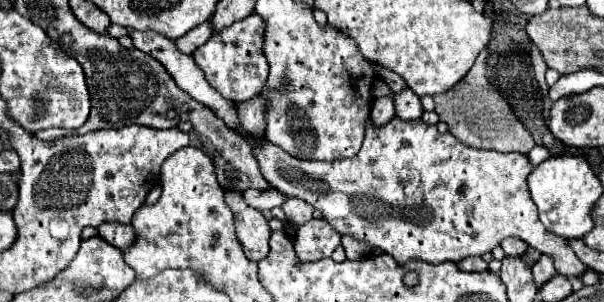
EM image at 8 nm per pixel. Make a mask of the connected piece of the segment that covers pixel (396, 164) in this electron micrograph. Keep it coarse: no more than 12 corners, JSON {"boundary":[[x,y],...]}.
{"boundary":[[422,120],[366,124],[354,158],[252,146],[272,188],[400,264],[522,238],[566,278],[526,154]]}

